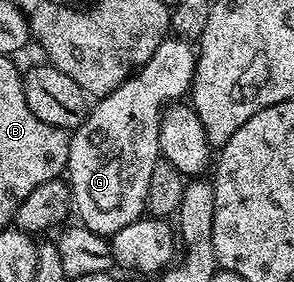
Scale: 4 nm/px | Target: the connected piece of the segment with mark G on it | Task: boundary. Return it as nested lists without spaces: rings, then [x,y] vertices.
[[[167,38],[156,54],[112,94],[101,97],[86,113],[86,121],[73,129],[65,175],[73,211],[88,230],[101,233],[102,224],[121,226],[143,219],[147,211],[152,166],[160,159],[158,135],[164,106],[181,101],[194,81],[196,48],[189,40]]]

